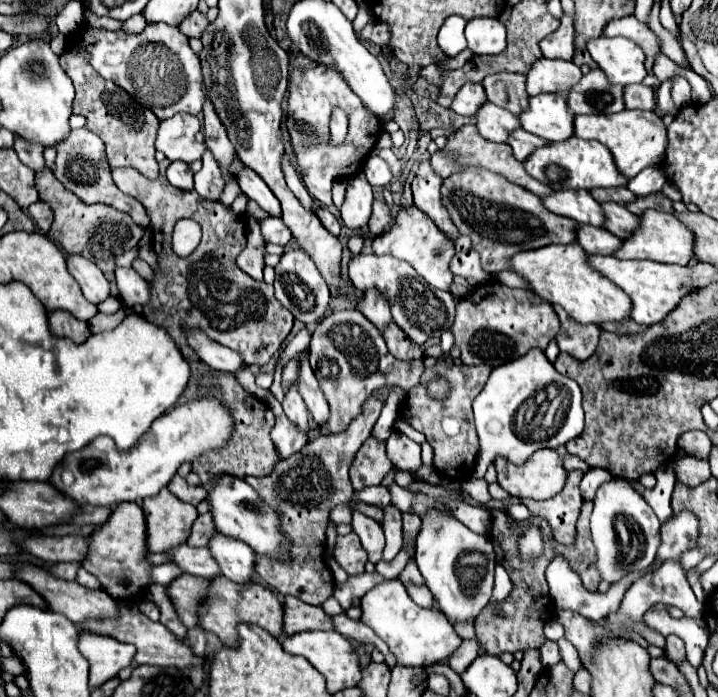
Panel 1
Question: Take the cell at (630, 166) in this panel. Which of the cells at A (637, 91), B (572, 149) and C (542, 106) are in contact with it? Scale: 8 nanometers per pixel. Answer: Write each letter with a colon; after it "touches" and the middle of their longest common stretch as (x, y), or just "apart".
A: touches (639, 109)
B: touches (607, 149)
C: touches (572, 125)

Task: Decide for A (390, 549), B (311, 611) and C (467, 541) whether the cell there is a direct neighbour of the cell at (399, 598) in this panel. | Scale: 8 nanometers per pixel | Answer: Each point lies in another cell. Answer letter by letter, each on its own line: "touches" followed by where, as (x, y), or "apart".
A: apart
B: apart
C: touches (444, 615)

